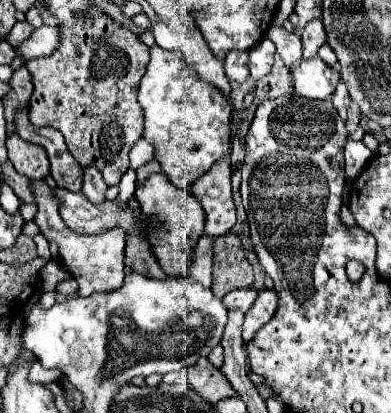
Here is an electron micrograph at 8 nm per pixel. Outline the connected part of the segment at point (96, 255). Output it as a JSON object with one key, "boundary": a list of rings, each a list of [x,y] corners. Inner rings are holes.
{"boundary":[[[31,181],[31,193],[37,205],[37,215],[35,223],[41,229],[41,233],[59,245],[59,257],[65,265],[65,269],[75,277],[79,283],[79,297],[89,297],[95,291],[115,291],[117,287],[123,285],[123,257],[125,257],[125,229],[113,227],[105,229],[97,235],[79,235],[71,231],[61,215],[59,215],[59,199],[55,199],[53,189],[45,181]]]}

